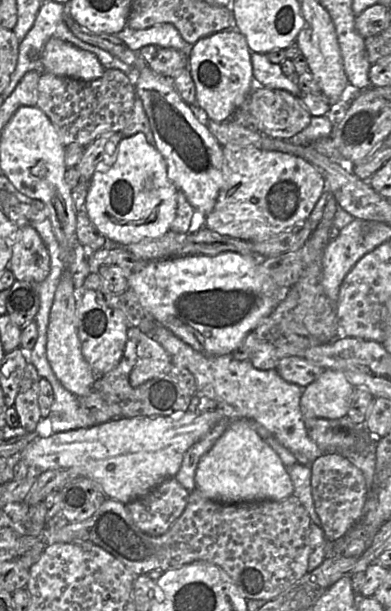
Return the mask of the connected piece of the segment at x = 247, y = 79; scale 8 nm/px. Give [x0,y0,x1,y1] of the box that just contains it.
[188,29,256,122]

